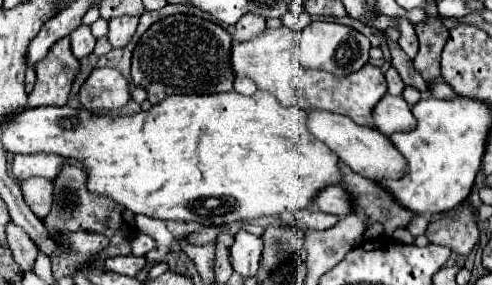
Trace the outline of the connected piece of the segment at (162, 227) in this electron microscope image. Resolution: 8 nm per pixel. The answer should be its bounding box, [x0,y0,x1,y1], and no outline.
[134,215,174,261]

